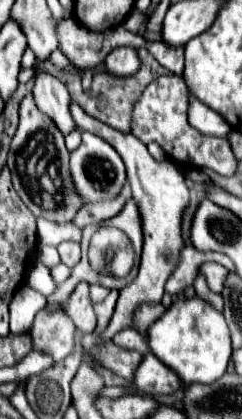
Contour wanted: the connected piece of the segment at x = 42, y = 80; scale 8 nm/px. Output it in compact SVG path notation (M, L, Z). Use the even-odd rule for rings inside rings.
M37 75L33 99L37 109L47 115L63 135L69 135L75 129L75 121L69 111L71 97L59 79L49 75Z

